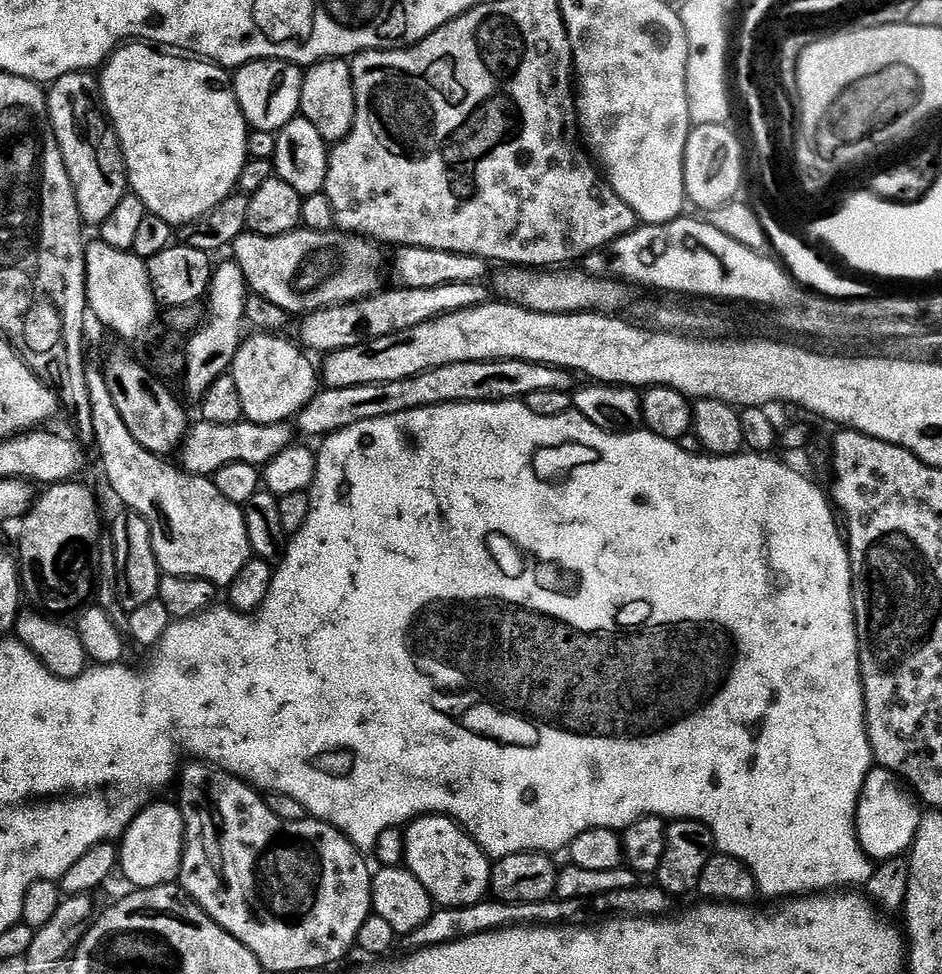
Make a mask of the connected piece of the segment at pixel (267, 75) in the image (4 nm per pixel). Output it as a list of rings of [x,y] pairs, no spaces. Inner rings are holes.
[[[251,60],[249,64],[235,69],[232,89],[236,91],[238,106],[249,129],[277,133],[291,120],[297,119],[300,116],[303,81],[301,65],[285,60]]]

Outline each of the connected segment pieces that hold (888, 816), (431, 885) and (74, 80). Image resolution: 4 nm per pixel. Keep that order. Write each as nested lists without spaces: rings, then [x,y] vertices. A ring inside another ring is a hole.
[[[879,766],[868,773],[856,807],[856,837],[873,861],[883,862],[903,857],[911,849],[922,815],[917,797],[893,774]]]
[[[429,814],[418,816],[403,829],[404,864],[426,886],[440,908],[470,908],[489,895],[492,864],[484,851],[454,820]]]
[[[71,72],[53,80],[46,95],[48,122],[62,150],[64,165],[74,186],[80,218],[88,226],[104,224],[114,211],[114,206],[122,202],[129,186],[128,174],[124,171],[124,155],[120,152],[116,133],[104,111],[97,77],[88,72]]]

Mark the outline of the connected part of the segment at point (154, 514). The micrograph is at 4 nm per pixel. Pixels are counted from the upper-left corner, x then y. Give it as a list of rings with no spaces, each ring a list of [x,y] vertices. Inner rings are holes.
[[[89,370],[86,382],[90,390],[90,410],[94,422],[95,451],[100,451],[100,460],[104,463],[104,476],[112,487],[112,492],[125,504],[125,509],[138,513],[150,526],[150,538],[154,546],[156,560],[160,563],[161,573],[169,576],[187,577],[188,579],[205,580],[217,586],[227,586],[238,578],[238,570],[246,566],[253,555],[250,538],[247,537],[247,526],[244,521],[243,507],[230,498],[222,498],[215,479],[207,476],[195,476],[181,467],[167,464],[167,459],[156,456],[144,449],[126,430],[126,422],[122,422],[122,414],[118,414],[118,406],[114,406],[114,398],[110,398],[110,390],[104,381],[103,371]]]

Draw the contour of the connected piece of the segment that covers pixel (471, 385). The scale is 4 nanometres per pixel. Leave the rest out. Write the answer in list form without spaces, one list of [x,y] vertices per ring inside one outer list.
[[[483,360],[482,362],[454,362],[450,366],[438,366],[434,370],[426,370],[422,374],[414,374],[410,378],[402,378],[398,382],[382,382],[381,384],[363,384],[362,386],[346,386],[345,388],[325,387],[317,391],[312,401],[305,406],[296,417],[294,424],[300,427],[304,436],[320,436],[327,438],[335,432],[346,430],[346,426],[354,426],[358,422],[366,422],[370,418],[386,418],[390,414],[398,414],[406,410],[429,408],[439,404],[496,404],[500,400],[518,400],[529,398],[535,392],[564,392],[571,389],[573,377],[563,368],[551,368],[548,364],[535,364],[525,360]]]

